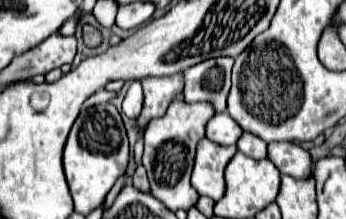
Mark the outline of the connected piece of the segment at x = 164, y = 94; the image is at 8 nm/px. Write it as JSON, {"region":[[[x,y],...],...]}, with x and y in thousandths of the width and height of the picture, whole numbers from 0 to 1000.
{"region":[[[526,338],[474,356],[416,356],[410,402],[416,402],[416,493],[399,539],[405,584],[416,584],[439,539],[468,530],[497,447],[526,420]]]}

